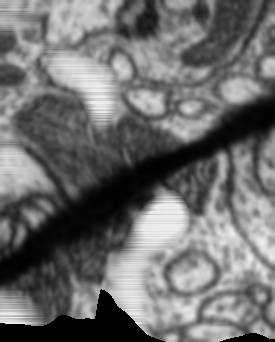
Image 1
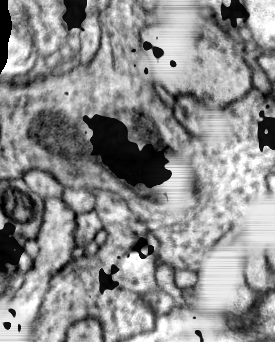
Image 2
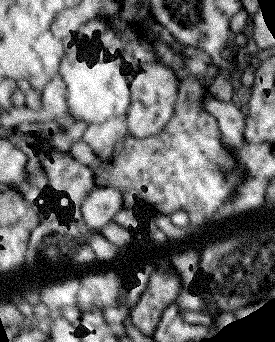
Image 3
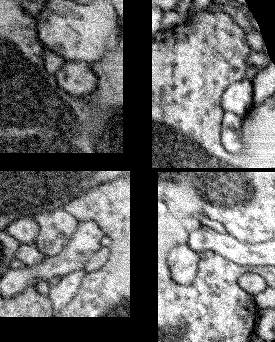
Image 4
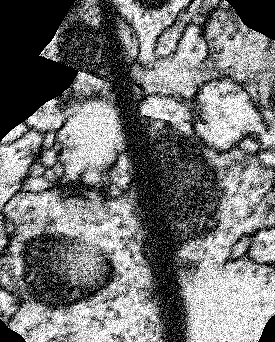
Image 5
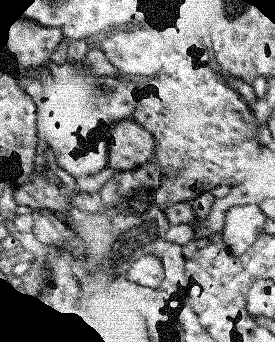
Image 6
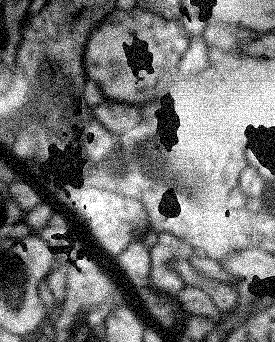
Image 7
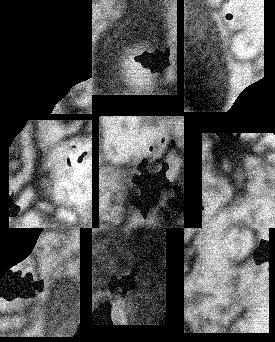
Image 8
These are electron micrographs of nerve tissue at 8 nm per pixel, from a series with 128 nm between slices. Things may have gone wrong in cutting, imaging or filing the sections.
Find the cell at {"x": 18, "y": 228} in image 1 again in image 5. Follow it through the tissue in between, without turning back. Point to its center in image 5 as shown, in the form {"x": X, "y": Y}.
{"x": 74, "y": 162}

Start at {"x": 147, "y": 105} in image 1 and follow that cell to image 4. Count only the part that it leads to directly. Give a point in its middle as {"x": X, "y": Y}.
{"x": 78, "y": 78}

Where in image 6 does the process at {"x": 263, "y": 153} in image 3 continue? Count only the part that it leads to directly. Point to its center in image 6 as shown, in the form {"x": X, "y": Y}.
{"x": 243, "y": 89}

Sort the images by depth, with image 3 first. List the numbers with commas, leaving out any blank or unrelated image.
3, 6, 2, 7, 4, 8, 5, 1

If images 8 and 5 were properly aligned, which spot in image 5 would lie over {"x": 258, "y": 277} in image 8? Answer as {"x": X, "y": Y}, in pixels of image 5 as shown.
{"x": 131, "y": 229}

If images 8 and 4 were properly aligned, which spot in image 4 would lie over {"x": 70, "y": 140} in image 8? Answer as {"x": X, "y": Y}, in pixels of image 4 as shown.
{"x": 209, "y": 75}

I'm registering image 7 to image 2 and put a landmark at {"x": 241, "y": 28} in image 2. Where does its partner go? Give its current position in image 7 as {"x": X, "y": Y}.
{"x": 174, "y": 2}

